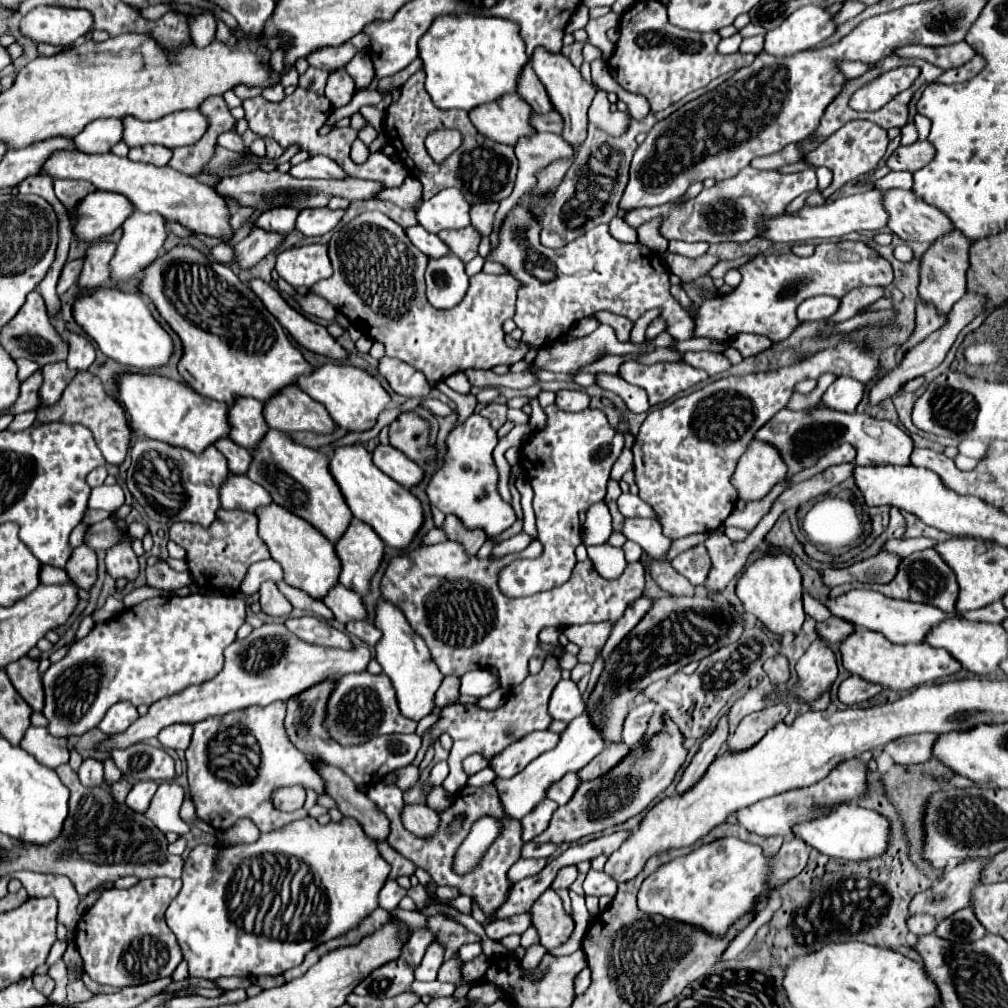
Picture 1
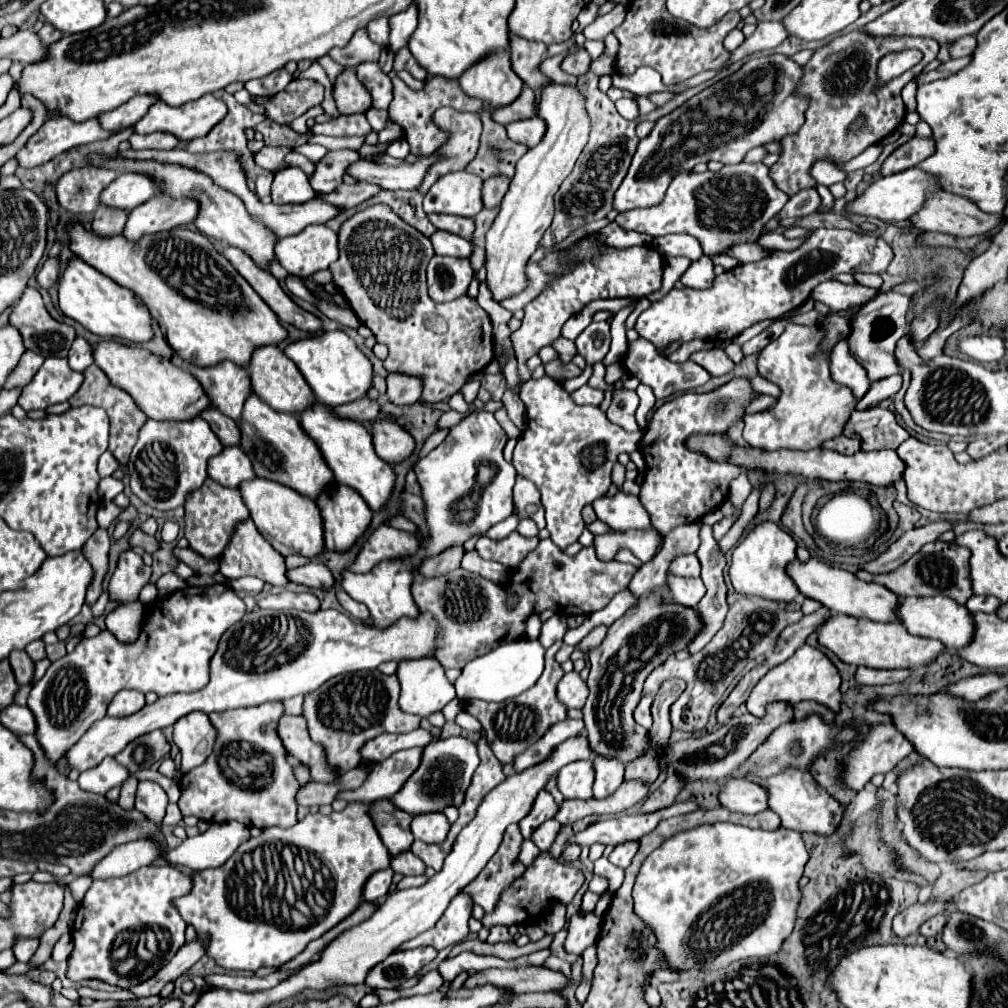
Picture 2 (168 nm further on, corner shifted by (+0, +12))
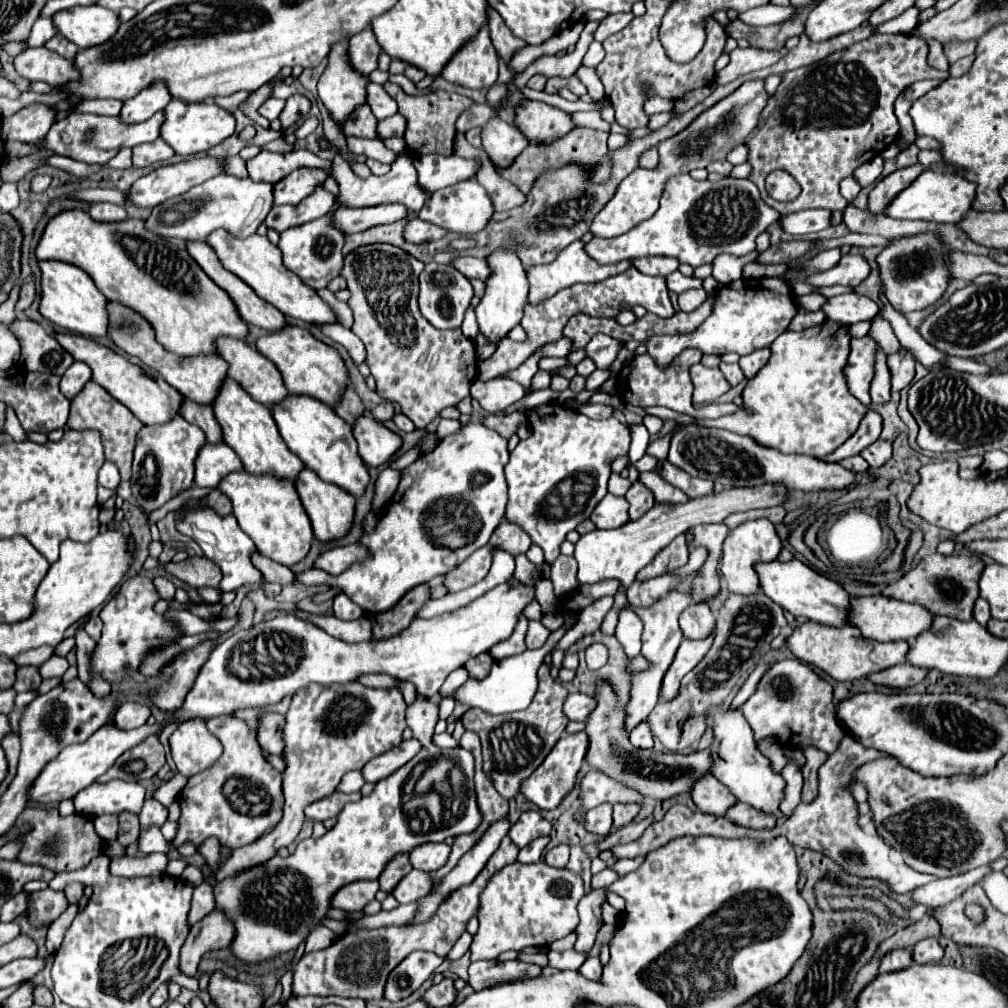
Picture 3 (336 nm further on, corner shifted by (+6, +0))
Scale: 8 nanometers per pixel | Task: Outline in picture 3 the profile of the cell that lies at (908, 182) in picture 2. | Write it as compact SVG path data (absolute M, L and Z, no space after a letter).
M924 170L906 190L902 190L892 200L892 204L884 210L884 214L890 218L900 218L900 220L930 220L930 222L958 224L964 218L964 212L972 210L974 196L976 196L974 182L952 172Z

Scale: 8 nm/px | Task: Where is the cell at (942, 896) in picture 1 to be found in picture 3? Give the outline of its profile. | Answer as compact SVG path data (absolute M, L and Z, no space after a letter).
M894 950L882 958L880 972L898 972L898 970L904 970L908 966L912 966L910 950Z

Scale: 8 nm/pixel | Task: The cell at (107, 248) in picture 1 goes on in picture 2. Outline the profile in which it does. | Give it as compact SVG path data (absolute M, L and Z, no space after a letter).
M98 208L94 212L94 222L92 222L92 232L100 238L110 238L110 236L120 236L126 224L128 212L112 210L112 208Z

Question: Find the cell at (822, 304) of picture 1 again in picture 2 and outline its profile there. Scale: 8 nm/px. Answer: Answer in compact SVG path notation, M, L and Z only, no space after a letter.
M830 280L830 282L822 282L814 288L812 292L812 300L828 304L832 308L832 314L848 310L848 308L856 308L866 304L868 300L872 300L878 294L878 290L862 286L862 284L842 284L838 280Z

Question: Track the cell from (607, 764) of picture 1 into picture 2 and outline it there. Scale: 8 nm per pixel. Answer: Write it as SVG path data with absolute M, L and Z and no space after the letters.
M594 754L592 766L596 772L594 796L596 798L610 796L620 786L620 782L624 780L624 764L620 760L606 760L604 756Z

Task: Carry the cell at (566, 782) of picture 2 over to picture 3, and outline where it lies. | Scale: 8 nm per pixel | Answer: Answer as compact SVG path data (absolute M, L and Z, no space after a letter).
M590 770L582 784L580 784L580 796L582 796L582 806L586 810L596 808L600 804L644 804L644 796L640 792L636 792L634 788L628 788L616 780L612 780L610 776L606 776L600 770Z

